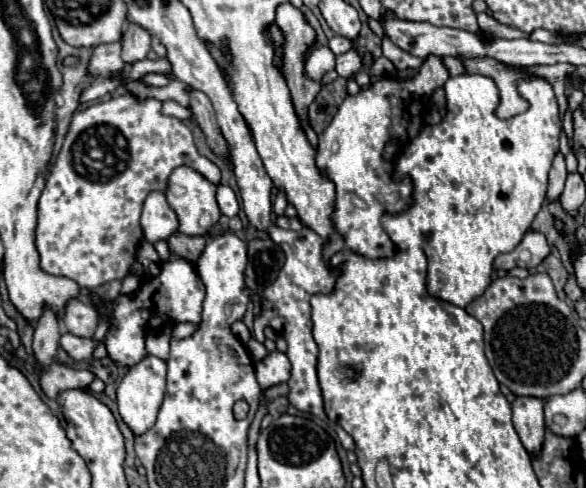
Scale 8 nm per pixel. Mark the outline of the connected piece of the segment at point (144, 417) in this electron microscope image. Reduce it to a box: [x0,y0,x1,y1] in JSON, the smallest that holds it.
[116,356,166,434]

